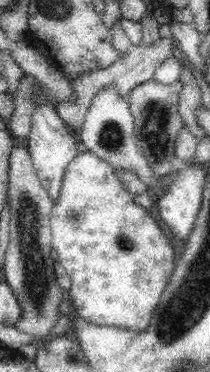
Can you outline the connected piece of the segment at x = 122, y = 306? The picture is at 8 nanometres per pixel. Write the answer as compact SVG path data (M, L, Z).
M87 151L85 154L75 156L68 164L62 182L61 192L50 212L50 229L52 230L52 250L54 256L63 265L63 268L67 271L71 279L70 295L78 316L97 326L111 326L115 328L126 328L133 332L145 332L147 326L149 326L149 320L151 320L153 310L157 308L161 294L163 294L165 286L169 284L171 274L175 270L175 243L173 243L174 240L171 237L167 237L165 230L157 223L157 219L151 216L146 208L135 203L133 195L123 187L114 168L107 161L101 160L93 152Z

